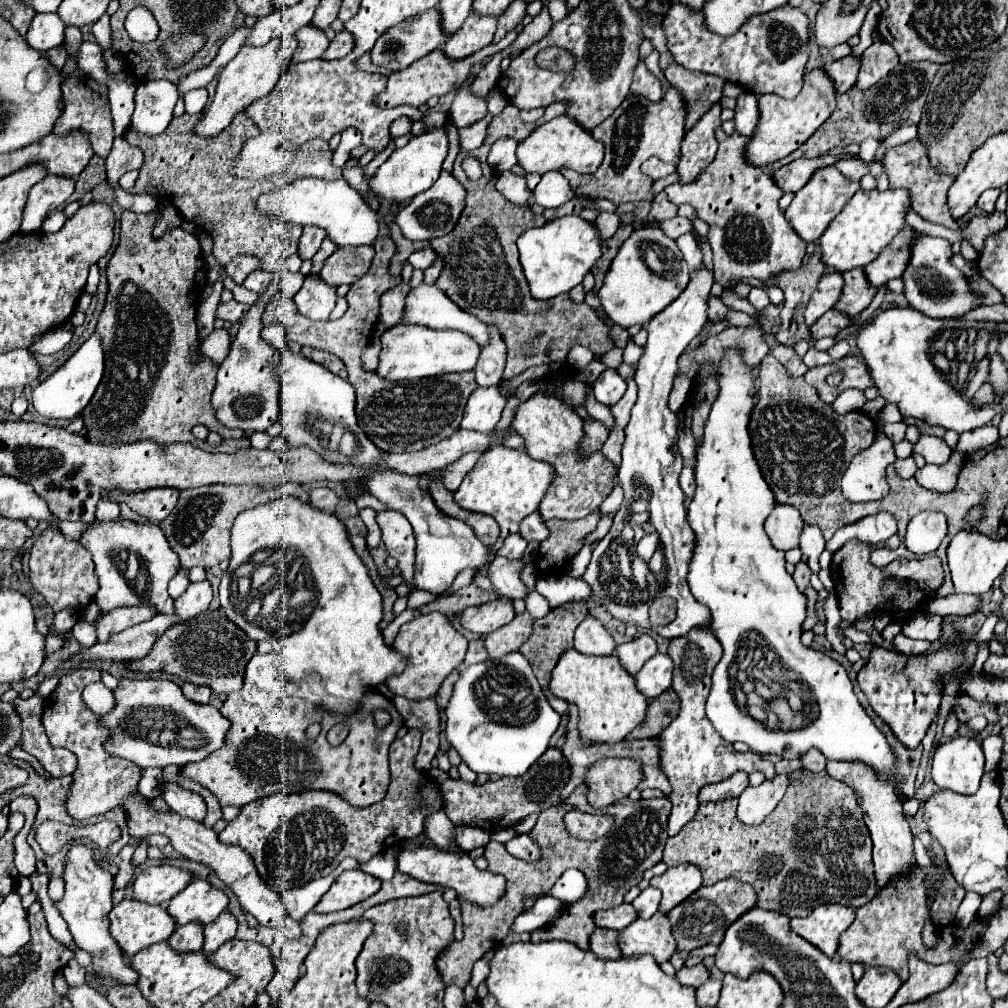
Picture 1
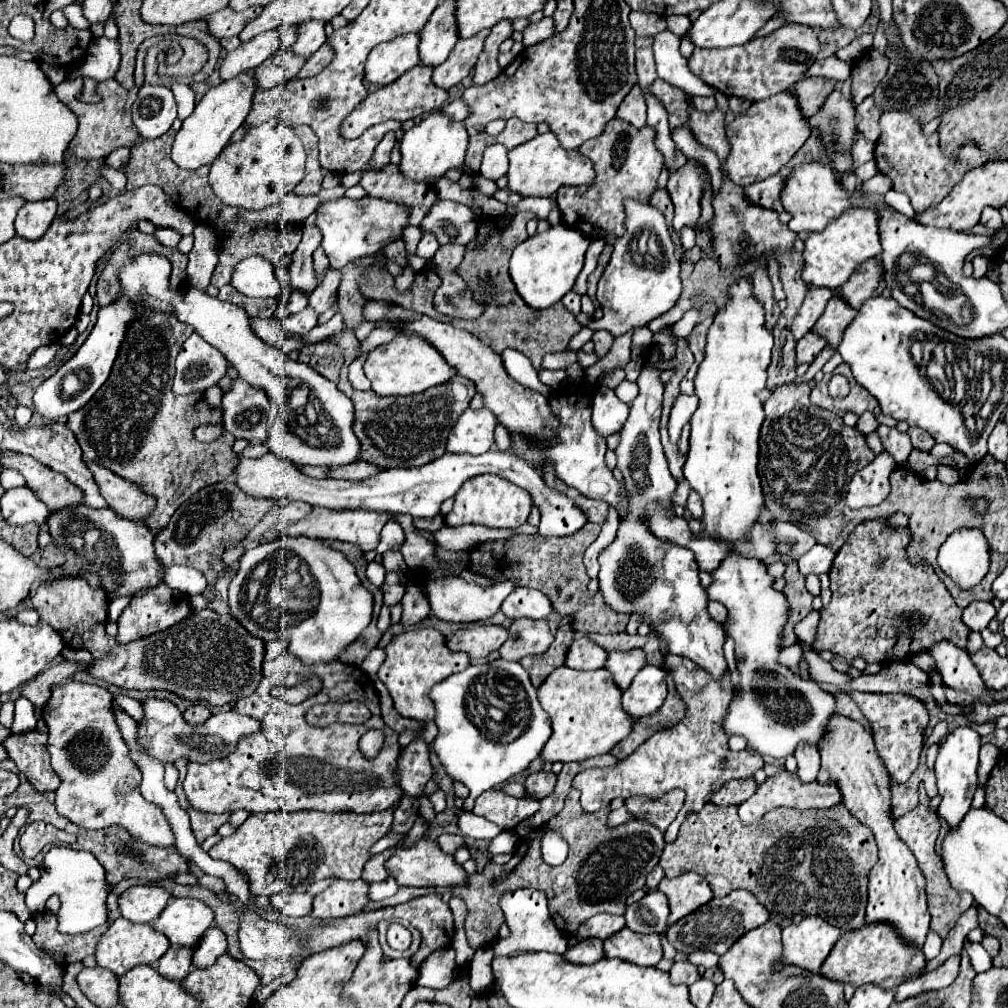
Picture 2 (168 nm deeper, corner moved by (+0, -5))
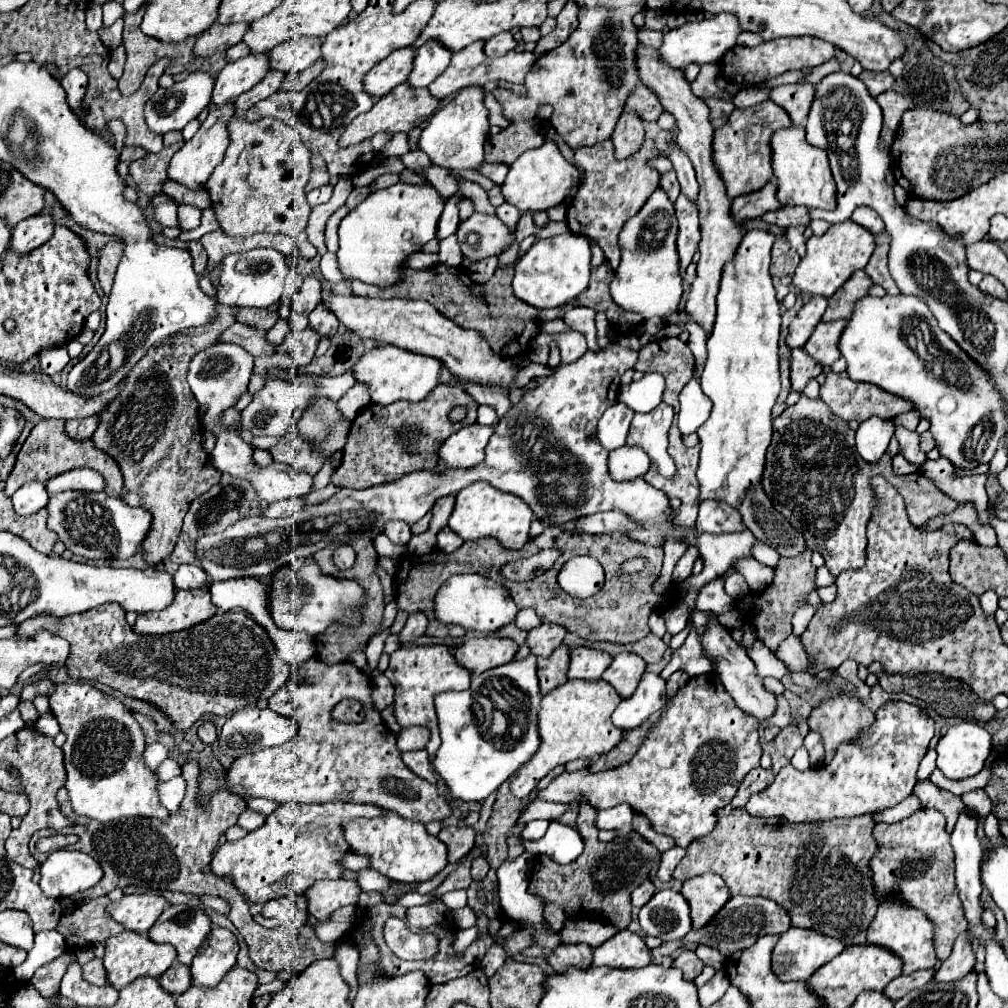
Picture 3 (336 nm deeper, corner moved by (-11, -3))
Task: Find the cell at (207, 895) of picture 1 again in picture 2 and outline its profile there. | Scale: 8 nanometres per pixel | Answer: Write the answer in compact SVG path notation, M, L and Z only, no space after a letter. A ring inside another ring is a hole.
M171 899L153 921L153 929L163 933L171 945L193 949L203 937L205 929L213 923L213 911L197 899Z

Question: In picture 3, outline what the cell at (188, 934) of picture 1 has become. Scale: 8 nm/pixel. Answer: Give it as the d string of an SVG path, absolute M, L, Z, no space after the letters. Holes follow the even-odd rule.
M174 963L162 977L160 977L160 985L166 991L172 991L174 995L184 993L190 985L192 985L192 973L188 971L188 965L184 963Z

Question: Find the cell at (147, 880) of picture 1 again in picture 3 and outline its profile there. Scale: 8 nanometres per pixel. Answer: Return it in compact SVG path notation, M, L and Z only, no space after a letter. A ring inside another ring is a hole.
M132 893L132 895L124 895L116 903L110 903L108 913L126 929L148 933L166 907L168 901L162 895Z

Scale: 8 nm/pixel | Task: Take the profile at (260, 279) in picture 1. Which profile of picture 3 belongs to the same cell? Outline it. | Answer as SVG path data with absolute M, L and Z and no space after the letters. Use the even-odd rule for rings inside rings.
M252 249L246 253L228 255L222 261L224 269L220 275L220 289L218 289L218 301L224 305L242 305L242 307L270 307L278 303L284 291L284 281L288 277L290 265L288 259L274 251L274 249ZM240 261L246 261L246 269L238 271L236 265Z

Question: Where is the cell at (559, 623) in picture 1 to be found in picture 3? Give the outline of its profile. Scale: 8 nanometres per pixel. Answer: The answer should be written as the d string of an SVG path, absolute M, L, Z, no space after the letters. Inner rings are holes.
M562 643L554 655L538 657L538 679L540 691L548 693L554 687L562 685L568 679L568 663L570 663L570 649Z

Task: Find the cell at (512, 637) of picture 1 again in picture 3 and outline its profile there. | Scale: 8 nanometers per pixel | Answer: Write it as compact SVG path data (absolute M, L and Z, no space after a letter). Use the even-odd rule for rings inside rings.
M542 623L540 627L534 627L534 631L528 631L526 645L530 647L532 655L548 657L564 641L564 635L566 635L564 627L556 623Z

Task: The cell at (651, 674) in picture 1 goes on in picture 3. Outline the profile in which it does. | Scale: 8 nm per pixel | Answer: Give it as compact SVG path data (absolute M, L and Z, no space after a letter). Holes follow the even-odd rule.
M644 673L636 693L622 703L612 713L612 723L624 731L642 725L652 713L662 711L666 705L666 681L656 673Z

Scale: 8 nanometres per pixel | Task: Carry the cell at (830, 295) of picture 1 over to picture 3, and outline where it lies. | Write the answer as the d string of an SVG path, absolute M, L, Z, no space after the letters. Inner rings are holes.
M814 295L814 297L806 299L804 307L798 311L794 321L790 323L790 333L788 333L786 343L792 349L802 347L806 343L808 335L812 335L816 325L822 321L822 315L824 315L826 307L828 307L828 299L824 299L822 295Z

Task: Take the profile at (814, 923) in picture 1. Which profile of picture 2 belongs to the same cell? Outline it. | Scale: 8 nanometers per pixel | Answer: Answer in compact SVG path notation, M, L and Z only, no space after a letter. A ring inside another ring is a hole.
M805 917L801 923L793 923L783 929L783 953L777 961L781 969L785 965L797 965L811 973L817 973L827 959L831 947L841 937L841 929L821 921L821 917Z

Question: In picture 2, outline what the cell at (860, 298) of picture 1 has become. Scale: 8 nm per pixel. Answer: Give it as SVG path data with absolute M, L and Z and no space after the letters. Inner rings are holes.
M835 295L835 297L831 297L825 313L815 323L813 333L823 337L829 347L837 349L837 345L841 341L841 333L853 321L855 315L857 315L857 311L849 309L849 305L845 305L845 301L841 301L841 297Z

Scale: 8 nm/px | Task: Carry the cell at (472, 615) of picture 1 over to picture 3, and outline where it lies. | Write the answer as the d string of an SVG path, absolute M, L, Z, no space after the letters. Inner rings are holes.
M472 637L454 649L456 661L472 673L482 673L514 659L518 645L508 637Z

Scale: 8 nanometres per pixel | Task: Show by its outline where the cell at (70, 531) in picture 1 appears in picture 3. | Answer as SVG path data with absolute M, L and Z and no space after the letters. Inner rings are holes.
M38 481L24 483L12 495L12 505L14 505L14 511L22 517L34 515L36 511L44 509L48 505L48 493L44 489L44 483L38 483Z

